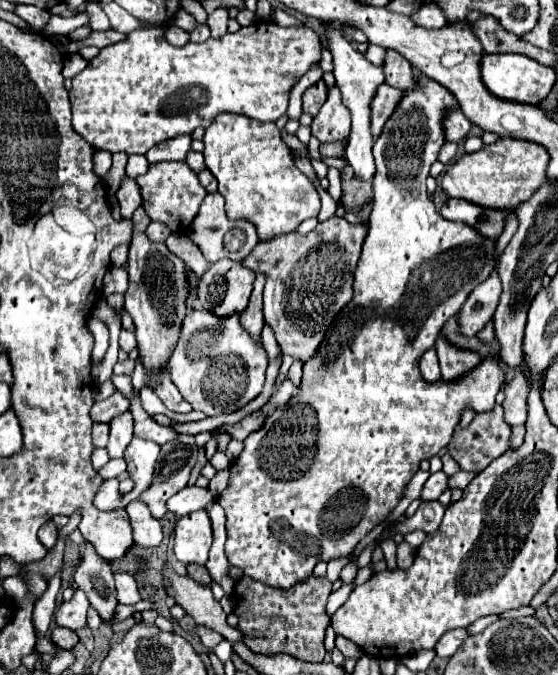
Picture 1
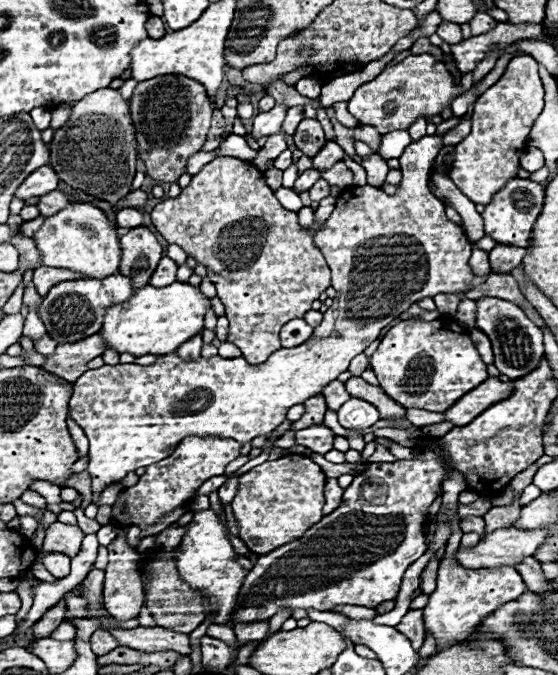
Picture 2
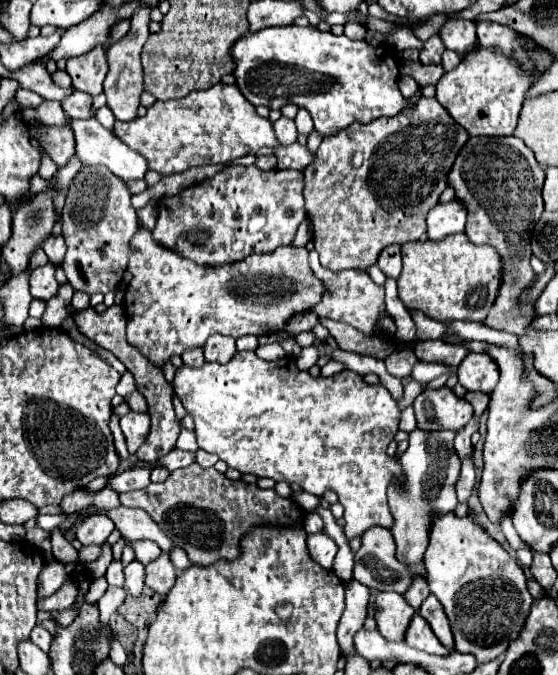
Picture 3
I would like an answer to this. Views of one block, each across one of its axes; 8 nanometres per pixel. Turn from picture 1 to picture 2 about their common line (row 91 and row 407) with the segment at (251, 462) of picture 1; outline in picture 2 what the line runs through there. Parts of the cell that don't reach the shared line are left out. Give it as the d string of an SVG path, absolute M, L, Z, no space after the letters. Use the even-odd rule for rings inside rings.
M450 316L432 322L420 318L398 322L384 334L370 362L380 388L392 400L404 408L422 408L430 412L446 410L462 398L462 394L474 390L474 386L488 378L486 364L470 340L468 330Z

